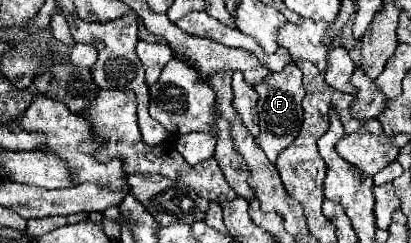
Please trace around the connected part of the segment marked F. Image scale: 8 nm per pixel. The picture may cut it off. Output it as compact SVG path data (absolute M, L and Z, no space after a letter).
M288 64L282 72L268 74L256 88L258 92L258 116L260 116L260 136L256 138L256 144L266 152L270 162L276 162L278 154L288 148L294 138L300 132L302 126L302 72L296 68L296 64Z

